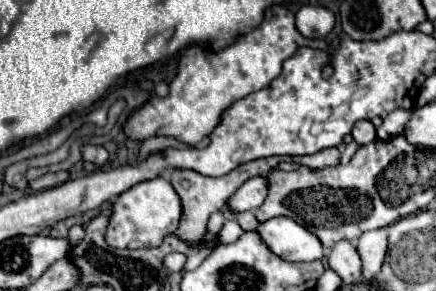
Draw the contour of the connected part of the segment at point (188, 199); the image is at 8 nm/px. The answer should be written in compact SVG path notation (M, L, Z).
M270 156L270 158L260 158L260 160L252 160L252 162L246 162L242 166L238 166L236 170L232 170L230 174L226 176L220 176L220 178L210 178L210 176L202 176L194 170L174 170L170 174L170 184L172 188L176 190L176 194L180 196L182 200L182 218L180 218L180 226L178 230L174 232L178 238L182 238L184 242L196 246L200 244L200 240L204 238L206 234L206 222L208 222L208 216L216 210L222 210L226 208L230 196L252 176L266 176L270 168L274 168L278 162L284 162L284 156Z

